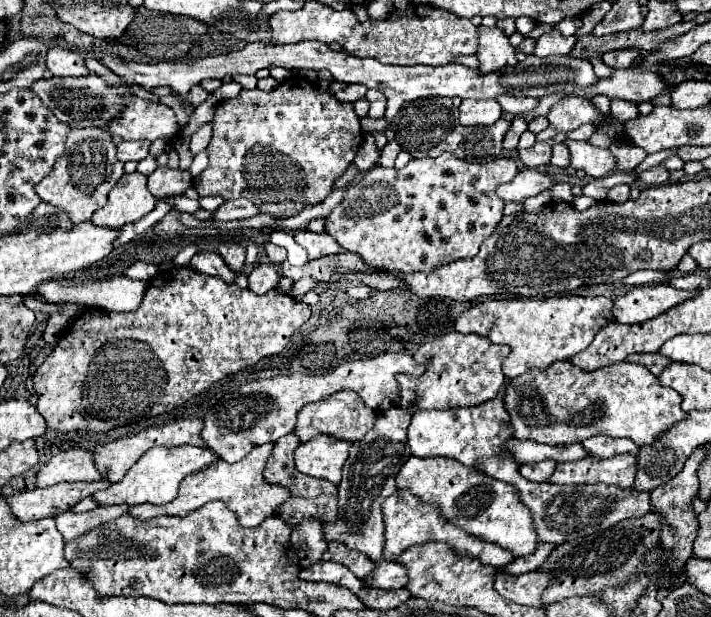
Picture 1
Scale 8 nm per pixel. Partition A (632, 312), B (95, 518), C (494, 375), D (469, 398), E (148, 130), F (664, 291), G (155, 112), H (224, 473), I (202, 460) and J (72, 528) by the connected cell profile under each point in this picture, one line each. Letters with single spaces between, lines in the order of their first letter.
A F
B J
C D
E G
H
I

